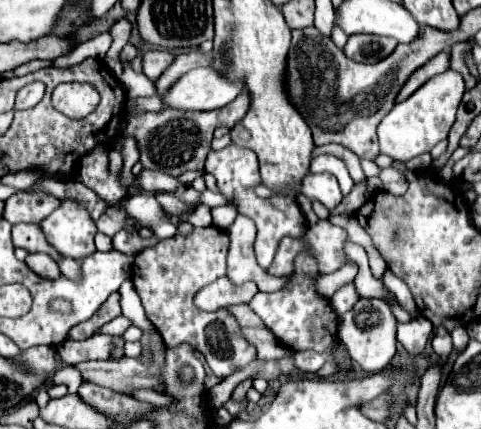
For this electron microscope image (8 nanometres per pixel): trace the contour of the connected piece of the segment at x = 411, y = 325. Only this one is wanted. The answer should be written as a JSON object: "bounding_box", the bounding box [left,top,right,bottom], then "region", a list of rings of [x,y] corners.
{"bounding_box":[396,317,432,355],"region":[[[418,317],[414,321],[399,322],[397,325],[396,338],[404,347],[412,347],[406,349],[410,355],[414,353],[422,353],[424,345],[427,344],[430,333],[432,333],[432,323],[426,321],[426,317]]]}

